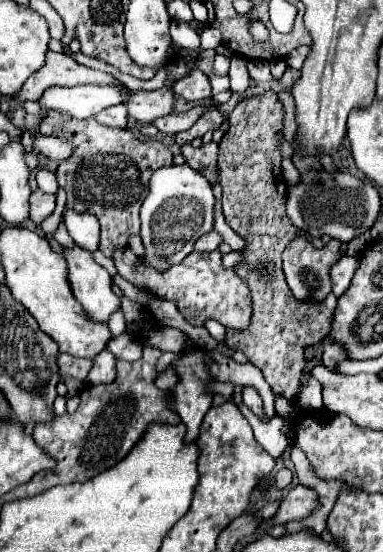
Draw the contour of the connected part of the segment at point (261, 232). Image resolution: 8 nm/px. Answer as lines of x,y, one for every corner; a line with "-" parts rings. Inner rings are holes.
267,89
261,95
245,97
237,103
229,117
229,129
219,141
219,171
221,171
221,187
223,187
223,215
229,223
229,227
247,243
245,249
241,249
241,261
233,267
235,273
249,285
251,299
253,299
253,313
251,323
243,331
231,331
231,327
225,329
225,345
233,347
237,351
243,351
253,365
257,365
267,383
271,385
275,395
285,395
287,399
295,399
299,389
299,373
305,367
303,359
303,347
319,343
317,339
325,337
331,329
331,317
337,307
337,297
331,293
321,307
307,305
305,301
297,301
293,293
287,287
283,267
281,267
281,253
287,247
291,239
297,235
303,235
291,219
285,215
285,199
287,199
287,183
281,175
281,155
277,145
277,133
283,129
283,107
277,99
277,93
273,89

